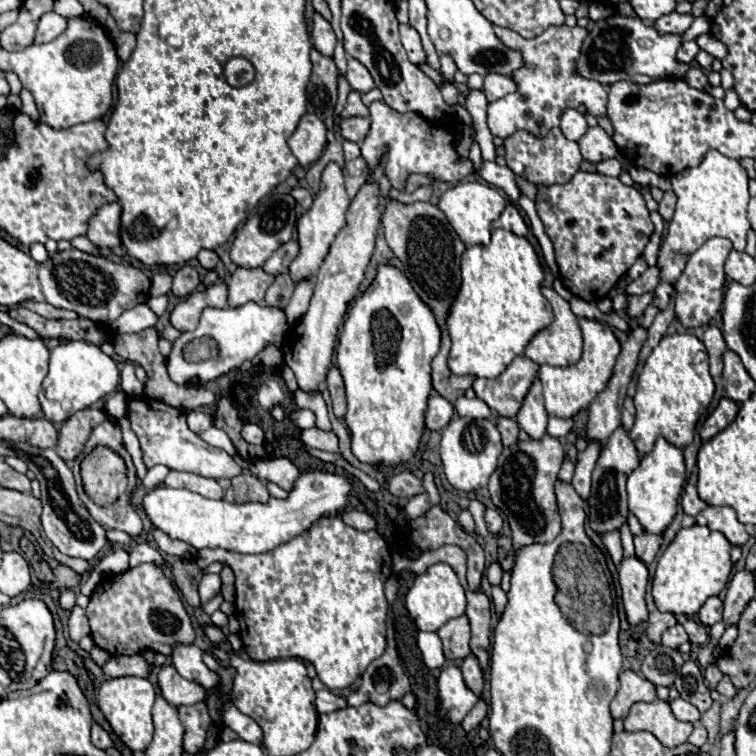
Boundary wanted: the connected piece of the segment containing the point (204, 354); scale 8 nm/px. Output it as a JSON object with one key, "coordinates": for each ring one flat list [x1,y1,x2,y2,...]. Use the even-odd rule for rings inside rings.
{"coordinates":[[246,302,238,308,206,308,198,328,182,332,174,340,172,352,166,358,168,374,176,384,206,384,224,376,232,368,240,368,246,358,254,358,266,344,280,342,286,328,286,316,278,308,258,306,254,302]]}

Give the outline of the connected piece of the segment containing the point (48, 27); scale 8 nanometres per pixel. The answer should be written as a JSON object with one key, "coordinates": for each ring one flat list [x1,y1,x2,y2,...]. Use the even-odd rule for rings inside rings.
{"coordinates":[[48,12,40,18,38,28,36,28,36,38,34,44,44,44,54,40,58,34,62,34,66,30,66,18,58,16,56,12]]}

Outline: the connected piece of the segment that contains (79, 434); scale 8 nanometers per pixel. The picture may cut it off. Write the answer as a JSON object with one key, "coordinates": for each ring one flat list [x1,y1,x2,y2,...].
{"coordinates":[[86,408,70,416,58,432,58,444,56,444,58,456,64,460,74,460,82,452,88,440,90,428,94,428,94,424,100,424,106,416,108,414,104,410,96,408]]}

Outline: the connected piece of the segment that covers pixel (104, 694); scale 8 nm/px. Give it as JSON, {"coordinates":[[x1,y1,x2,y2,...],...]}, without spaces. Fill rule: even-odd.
{"coordinates":[[110,678,102,684,98,692,98,706,106,720,110,722,114,734,130,748,144,752,152,742,152,706,156,698,156,686,148,678]]}

